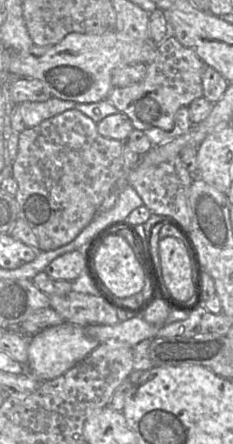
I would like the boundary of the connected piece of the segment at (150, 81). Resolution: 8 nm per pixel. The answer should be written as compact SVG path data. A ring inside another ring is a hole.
M171 37L157 44L156 57L147 64L148 71L141 82L129 87L113 87L107 100L130 118L135 130L159 128L170 131L174 127L177 111L181 107L188 107L195 99L203 97L202 75L206 66L193 50L182 45L175 37Z

